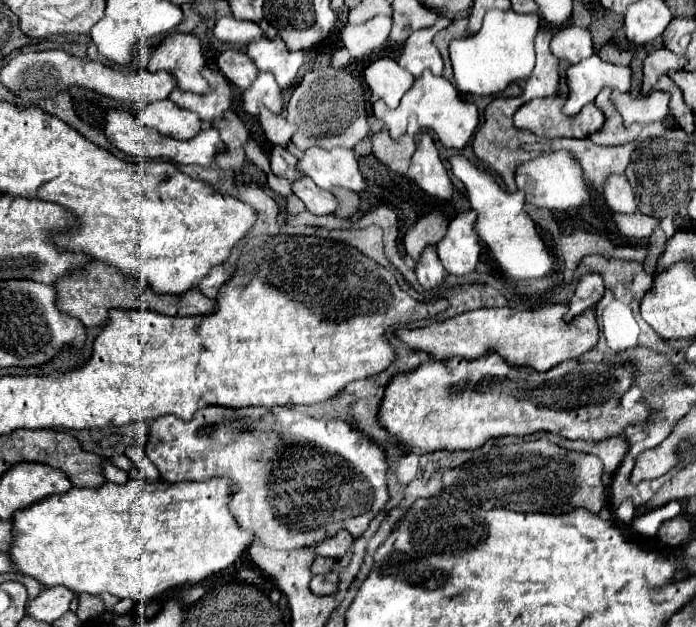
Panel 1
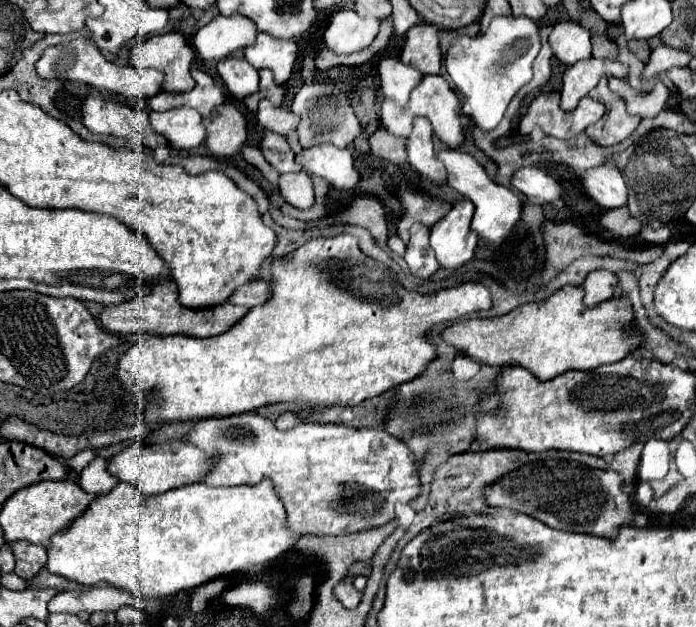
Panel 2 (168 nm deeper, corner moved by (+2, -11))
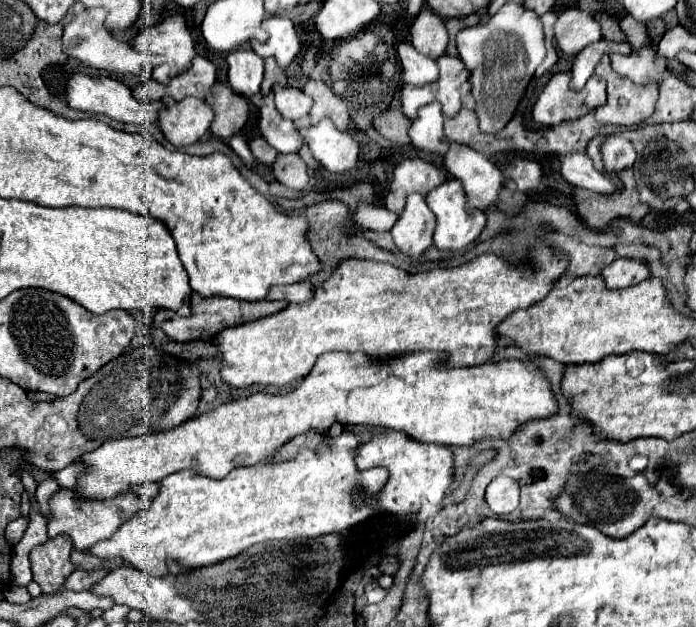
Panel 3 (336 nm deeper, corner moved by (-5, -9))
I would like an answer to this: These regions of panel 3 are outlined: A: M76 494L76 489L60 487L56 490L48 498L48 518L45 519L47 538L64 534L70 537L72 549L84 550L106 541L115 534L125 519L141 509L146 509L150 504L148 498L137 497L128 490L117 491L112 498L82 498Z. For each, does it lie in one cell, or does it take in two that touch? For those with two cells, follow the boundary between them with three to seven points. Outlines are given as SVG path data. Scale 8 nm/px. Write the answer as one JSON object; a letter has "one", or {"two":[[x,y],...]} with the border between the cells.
{"A":"one"}

